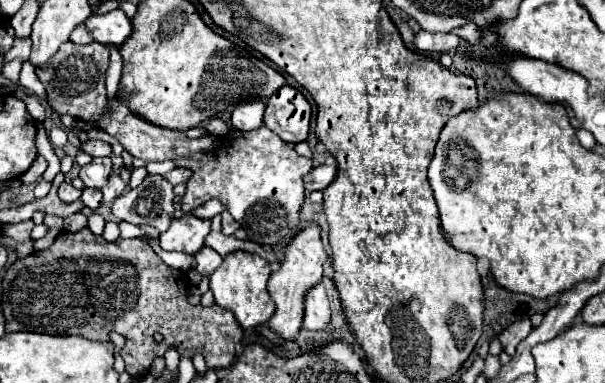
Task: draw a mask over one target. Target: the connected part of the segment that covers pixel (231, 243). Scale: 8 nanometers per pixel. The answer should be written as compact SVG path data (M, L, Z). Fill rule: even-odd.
M211 232L207 238L205 238L205 244L211 246L215 252L219 252L221 256L227 256L229 252L233 250L247 250L247 252L259 252L261 256L265 256L267 260L271 262L277 261L274 252L267 254L259 244L255 242L247 242L247 240L237 240L235 236L223 236L221 232Z

